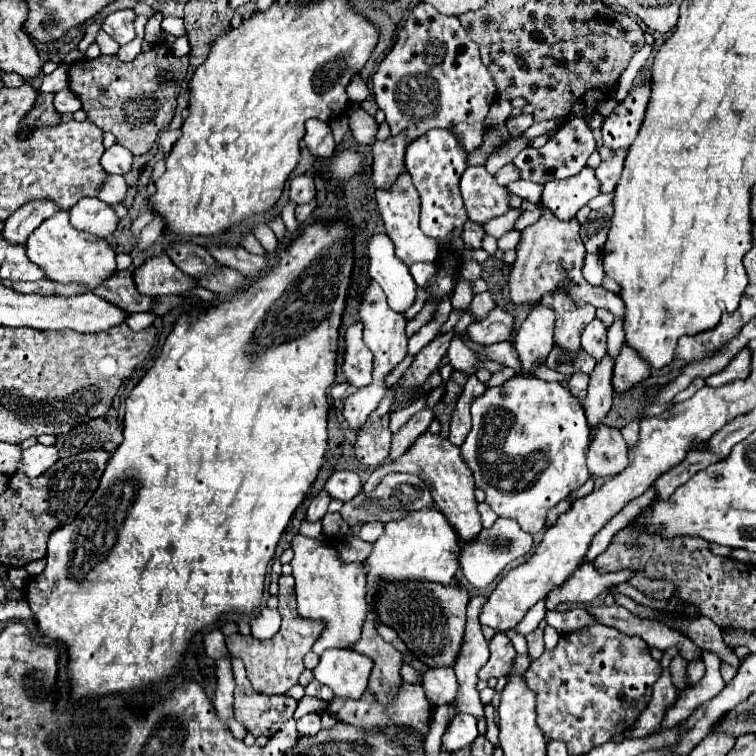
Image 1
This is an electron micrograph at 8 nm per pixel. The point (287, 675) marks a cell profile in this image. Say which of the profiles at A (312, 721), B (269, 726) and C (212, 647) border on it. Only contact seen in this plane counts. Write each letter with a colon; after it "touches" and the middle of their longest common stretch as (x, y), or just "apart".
A: apart
B: touches (251, 682)
C: touches (226, 647)

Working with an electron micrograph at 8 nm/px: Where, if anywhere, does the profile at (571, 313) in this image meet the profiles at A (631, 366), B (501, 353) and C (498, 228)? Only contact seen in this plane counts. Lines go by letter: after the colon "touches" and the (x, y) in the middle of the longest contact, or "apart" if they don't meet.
A: apart
B: apart
C: apart

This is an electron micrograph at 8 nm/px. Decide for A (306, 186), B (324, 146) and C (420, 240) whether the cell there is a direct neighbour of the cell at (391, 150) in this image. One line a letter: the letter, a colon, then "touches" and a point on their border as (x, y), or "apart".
A: apart
B: apart
C: touches (393, 184)

